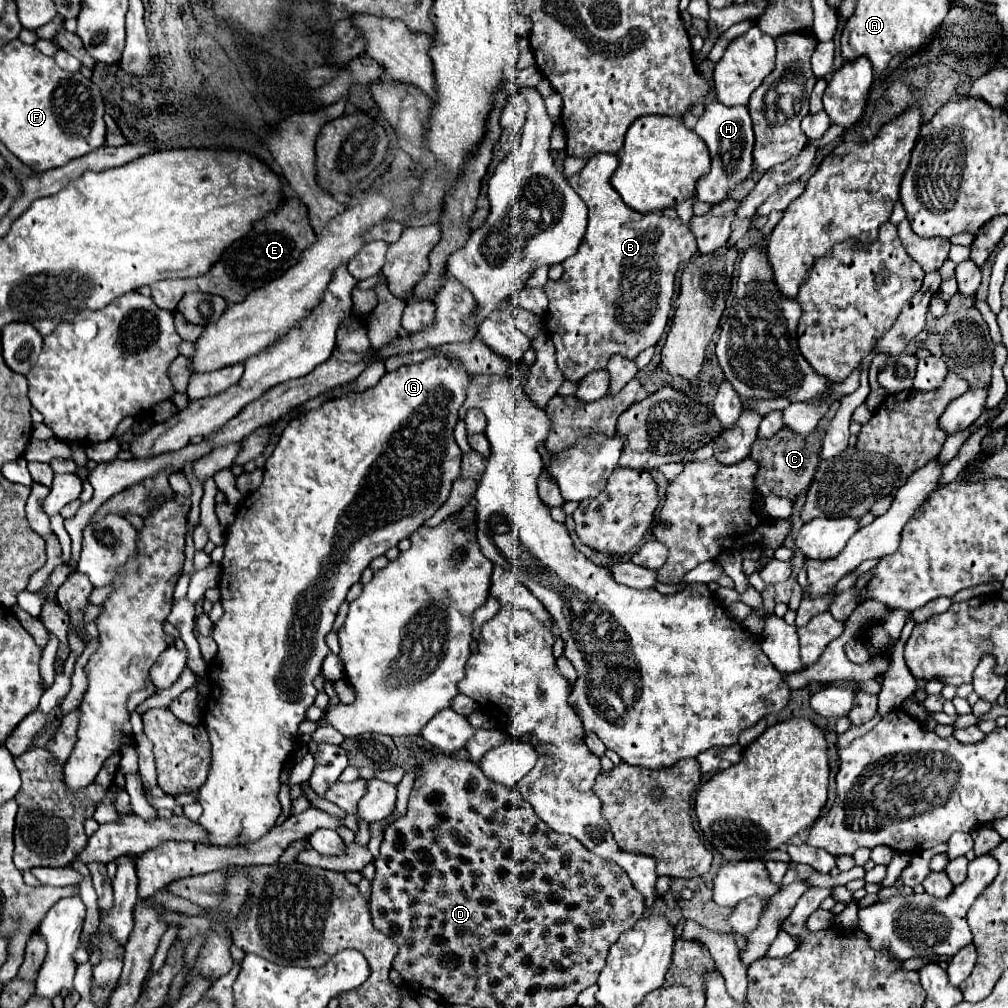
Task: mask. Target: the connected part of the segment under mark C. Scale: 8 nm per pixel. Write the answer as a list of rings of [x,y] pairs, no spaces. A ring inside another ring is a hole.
[[[785,426],[767,440],[755,440],[751,446],[751,458],[757,460],[761,466],[755,478],[757,490],[763,496],[781,496],[795,502],[799,494],[807,492],[815,468],[819,464],[819,454],[821,454],[821,428],[815,428],[811,434],[801,436]]]

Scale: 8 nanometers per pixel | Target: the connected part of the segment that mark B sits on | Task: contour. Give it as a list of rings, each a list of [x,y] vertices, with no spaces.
[[[595,154],[595,158],[587,160],[585,168],[573,174],[567,182],[579,194],[589,210],[589,224],[585,238],[575,252],[575,256],[563,262],[563,276],[559,280],[547,280],[543,286],[549,298],[549,312],[545,316],[545,328],[549,338],[555,344],[557,368],[565,376],[565,380],[577,382],[585,374],[593,370],[603,370],[607,360],[615,354],[625,358],[637,358],[649,346],[655,346],[669,322],[671,316],[671,300],[675,294],[675,274],[681,262],[691,260],[697,252],[695,238],[689,228],[679,220],[671,220],[665,214],[635,214],[609,184],[611,174],[619,166],[615,154]]]

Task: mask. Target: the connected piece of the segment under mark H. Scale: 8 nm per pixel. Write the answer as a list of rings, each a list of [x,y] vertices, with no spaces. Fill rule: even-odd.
[[[711,102],[705,106],[703,116],[699,116],[695,134],[707,144],[711,152],[711,170],[705,174],[705,178],[699,178],[697,186],[697,198],[703,202],[719,204],[727,192],[741,180],[747,178],[753,166],[753,146],[755,136],[751,128],[751,118],[747,106],[723,106],[719,102]]]

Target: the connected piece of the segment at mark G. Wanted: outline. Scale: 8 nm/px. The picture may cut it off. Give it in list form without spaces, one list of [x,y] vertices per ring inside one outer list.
[[[433,354],[433,358],[427,358],[419,364],[401,366],[395,372],[385,374],[377,386],[361,392],[361,394],[347,394],[343,398],[333,398],[323,402],[317,410],[307,412],[307,416],[299,422],[293,420],[281,434],[273,454],[265,462],[265,476],[261,486],[249,494],[243,504],[237,508],[235,522],[227,528],[225,534],[225,556],[221,562],[223,568],[223,584],[219,582],[221,590],[221,604],[223,604],[223,616],[213,626],[213,640],[219,646],[219,652],[215,660],[211,662],[209,670],[209,682],[211,682],[211,702],[207,702],[207,714],[209,718],[203,720],[209,740],[211,740],[211,770],[207,776],[207,782],[199,788],[199,804],[203,806],[203,814],[197,820],[207,832],[207,838],[203,844],[211,846],[245,846],[253,840],[259,840],[265,836],[271,826],[275,826],[277,816],[281,814],[281,804],[277,800],[281,782],[281,768],[287,762],[293,742],[297,738],[297,728],[305,720],[305,712],[309,706],[313,706],[317,690],[313,686],[313,678],[321,674],[323,658],[329,654],[329,646],[325,644],[325,636],[331,632],[335,614],[339,606],[345,600],[345,594],[349,588],[359,582],[361,572],[369,566],[369,562],[377,556],[383,556],[389,548],[397,546],[401,540],[409,538],[417,528],[423,526],[425,520],[429,520],[439,506],[447,500],[451,486],[461,470],[461,450],[453,438],[453,428],[459,420],[459,408],[463,406],[463,398],[467,396],[467,382],[469,374],[465,372],[463,364],[455,358],[445,358],[447,354]]]

